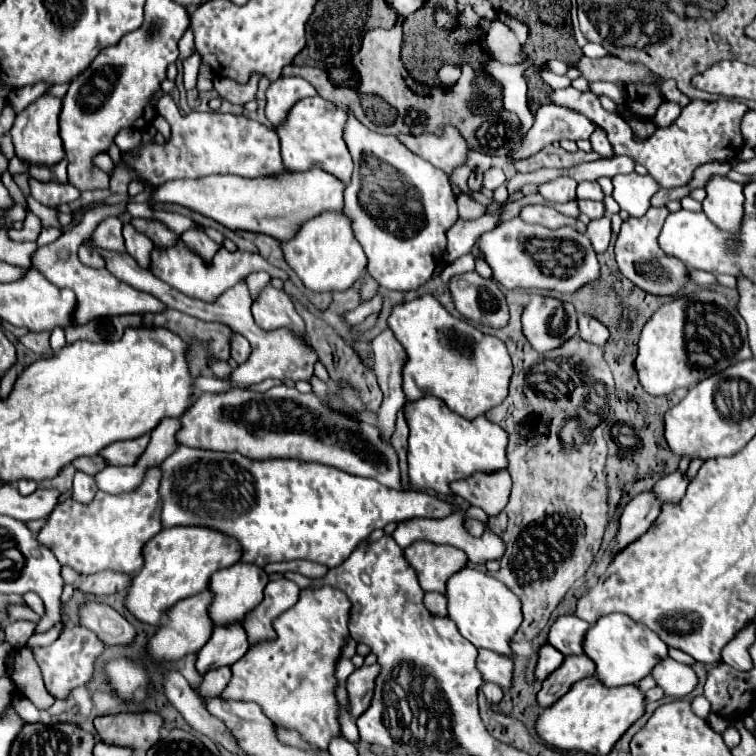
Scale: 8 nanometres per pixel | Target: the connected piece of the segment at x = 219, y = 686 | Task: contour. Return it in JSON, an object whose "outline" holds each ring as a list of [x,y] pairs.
{"outline":[[[219,667],[219,669],[213,669],[209,673],[205,673],[203,677],[203,683],[201,687],[197,687],[197,693],[201,697],[217,697],[225,685],[229,683],[229,677],[231,677],[231,669],[229,667]]]}

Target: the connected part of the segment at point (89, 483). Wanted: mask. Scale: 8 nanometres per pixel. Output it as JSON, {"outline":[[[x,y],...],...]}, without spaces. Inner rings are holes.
{"outline":[[[75,471],[75,479],[73,479],[73,499],[77,501],[91,501],[95,497],[95,493],[99,491],[99,487],[95,487],[95,477],[85,473],[85,471]]]}

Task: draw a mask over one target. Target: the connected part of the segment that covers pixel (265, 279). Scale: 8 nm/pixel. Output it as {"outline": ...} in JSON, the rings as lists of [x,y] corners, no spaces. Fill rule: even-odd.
{"outline":[[[259,271],[259,273],[253,273],[251,279],[247,279],[247,287],[249,287],[249,295],[251,299],[255,301],[259,297],[259,293],[269,285],[271,277],[265,273],[265,271]]]}

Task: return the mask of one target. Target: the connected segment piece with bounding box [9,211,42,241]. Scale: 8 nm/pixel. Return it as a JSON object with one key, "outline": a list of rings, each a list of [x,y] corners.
{"outline":[[[28,211],[25,218],[25,229],[9,229],[9,237],[13,241],[36,241],[42,229],[40,219],[31,211]]]}

